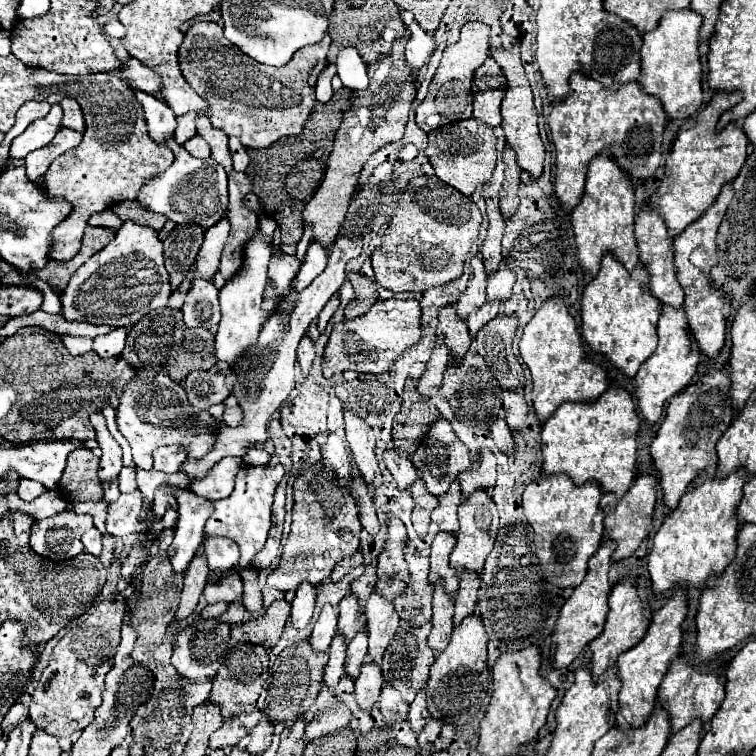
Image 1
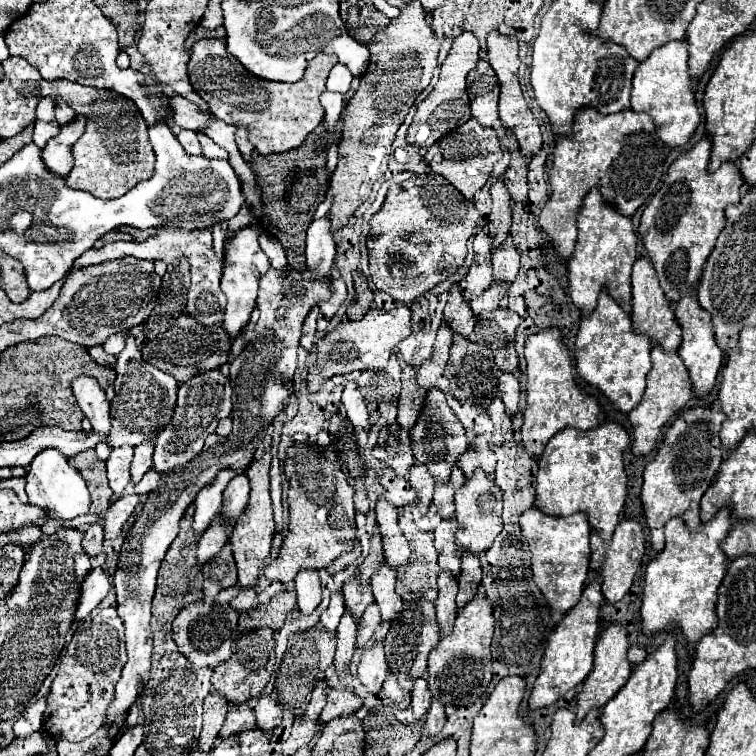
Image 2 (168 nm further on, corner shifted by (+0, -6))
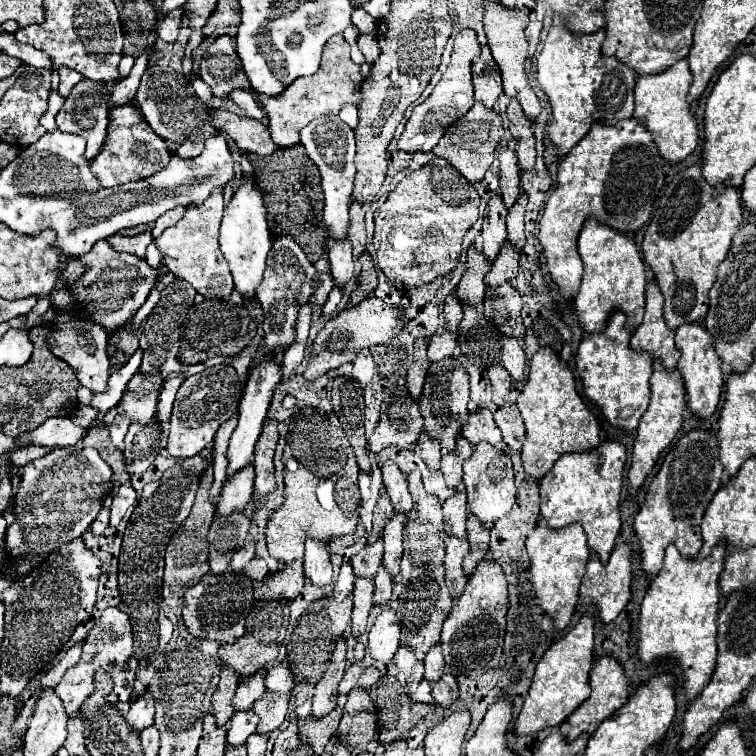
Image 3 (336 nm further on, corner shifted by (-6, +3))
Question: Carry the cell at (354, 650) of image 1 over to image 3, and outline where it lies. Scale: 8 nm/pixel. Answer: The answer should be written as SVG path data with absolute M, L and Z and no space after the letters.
M382 566L374 578L376 582L376 592L374 592L374 604L378 604L380 608L388 606L388 600L390 600L390 594L392 594L392 576L390 572Z

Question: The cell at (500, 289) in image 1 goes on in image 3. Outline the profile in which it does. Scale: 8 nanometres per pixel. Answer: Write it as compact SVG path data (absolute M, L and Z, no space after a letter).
M522 192L520 198L516 200L516 204L508 210L506 216L506 224L508 224L508 242L514 244L516 248L522 248L526 238L524 238L524 212L526 212L526 204L528 204L528 196Z

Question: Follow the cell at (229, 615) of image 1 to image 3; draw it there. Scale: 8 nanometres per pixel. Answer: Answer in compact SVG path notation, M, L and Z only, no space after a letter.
M254 556L254 558L248 562L246 572L248 572L248 576L250 576L252 580L260 580L260 578L264 578L264 576L268 574L268 568L266 568L266 562L264 562L262 558Z

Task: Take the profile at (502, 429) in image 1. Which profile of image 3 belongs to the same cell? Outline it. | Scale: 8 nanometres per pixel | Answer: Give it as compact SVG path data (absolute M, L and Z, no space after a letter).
M498 362L490 366L490 382L492 386L492 400L498 406L505 403L504 397L512 390L512 378L506 368Z

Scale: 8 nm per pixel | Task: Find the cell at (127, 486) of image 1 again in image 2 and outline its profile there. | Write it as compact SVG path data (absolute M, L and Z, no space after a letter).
M154 439L140 443L134 449L134 459L132 459L132 465L130 465L130 483L132 485L140 483L142 475L152 467L152 451L154 451Z

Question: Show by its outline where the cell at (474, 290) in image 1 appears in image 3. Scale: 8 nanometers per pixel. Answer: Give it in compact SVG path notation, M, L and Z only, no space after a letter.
M494 192L484 210L482 224L482 250L490 260L498 256L502 244L506 242L506 212L508 208L504 206L500 192Z

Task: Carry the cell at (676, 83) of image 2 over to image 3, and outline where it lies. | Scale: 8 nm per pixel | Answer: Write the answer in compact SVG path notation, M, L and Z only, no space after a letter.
M676 62L670 66L664 74L654 76L640 76L636 80L634 98L636 98L636 110L634 118L644 124L644 128L652 134L654 144L658 146L658 152L664 160L670 164L684 162L698 144L698 128L696 118L690 112L690 104L686 102L688 88L692 84L692 74L688 70L688 62Z

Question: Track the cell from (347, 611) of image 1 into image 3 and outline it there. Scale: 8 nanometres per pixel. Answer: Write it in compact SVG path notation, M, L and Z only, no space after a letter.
M382 536L374 542L364 546L358 554L352 556L352 568L356 576L364 576L364 578L374 578L378 568L382 566L382 554L384 554L384 546L382 546Z

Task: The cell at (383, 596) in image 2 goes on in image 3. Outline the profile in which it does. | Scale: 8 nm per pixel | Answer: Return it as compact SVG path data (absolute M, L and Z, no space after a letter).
M398 510L390 516L390 520L384 526L384 566L392 576L400 572L400 558L402 558L402 530L404 530L406 516Z

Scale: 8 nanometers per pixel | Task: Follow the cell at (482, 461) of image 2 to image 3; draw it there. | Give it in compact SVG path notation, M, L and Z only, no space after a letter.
M478 408L476 412L472 412L470 414L470 418L466 418L468 422L464 424L464 438L472 444L472 446L476 446L478 442L482 442L482 440L486 440L486 442L490 442L490 444L494 444L494 446L500 446L500 442L502 442L502 436L500 436L500 428L496 426L496 422L494 422L494 418L492 418L492 412L488 410L488 408Z

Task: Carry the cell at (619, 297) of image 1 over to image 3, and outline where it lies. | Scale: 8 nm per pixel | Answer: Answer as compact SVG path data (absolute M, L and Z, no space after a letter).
M614 312L604 328L604 332L586 336L576 352L576 372L582 380L582 390L590 402L594 402L604 420L622 430L636 430L642 414L648 410L650 400L650 374L652 358L644 352L634 352L630 348L630 332L624 328L626 316Z

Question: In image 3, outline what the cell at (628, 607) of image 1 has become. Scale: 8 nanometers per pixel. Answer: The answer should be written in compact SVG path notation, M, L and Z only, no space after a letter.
M600 658L600 660L594 664L594 668L592 668L592 672L590 672L590 688L592 688L590 698L584 702L584 706L580 706L580 708L566 720L568 726L570 726L570 728L564 732L564 736L568 738L568 742L576 740L580 734L588 734L588 736L594 734L594 732L598 730L600 722L612 718L612 714L614 714L618 708L622 708L622 706L626 704L626 700L628 700L628 682L626 682L624 670L622 670L622 666L620 666L616 660L612 660L612 658Z

